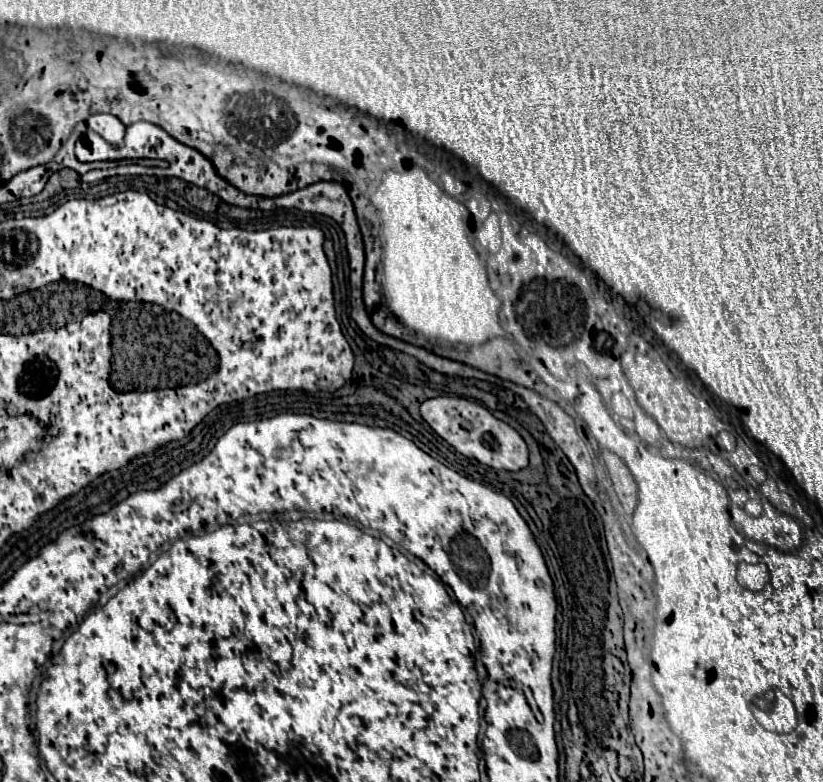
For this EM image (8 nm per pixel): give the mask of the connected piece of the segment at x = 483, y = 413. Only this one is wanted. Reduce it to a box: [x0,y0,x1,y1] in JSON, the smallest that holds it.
[420,397,528,471]

